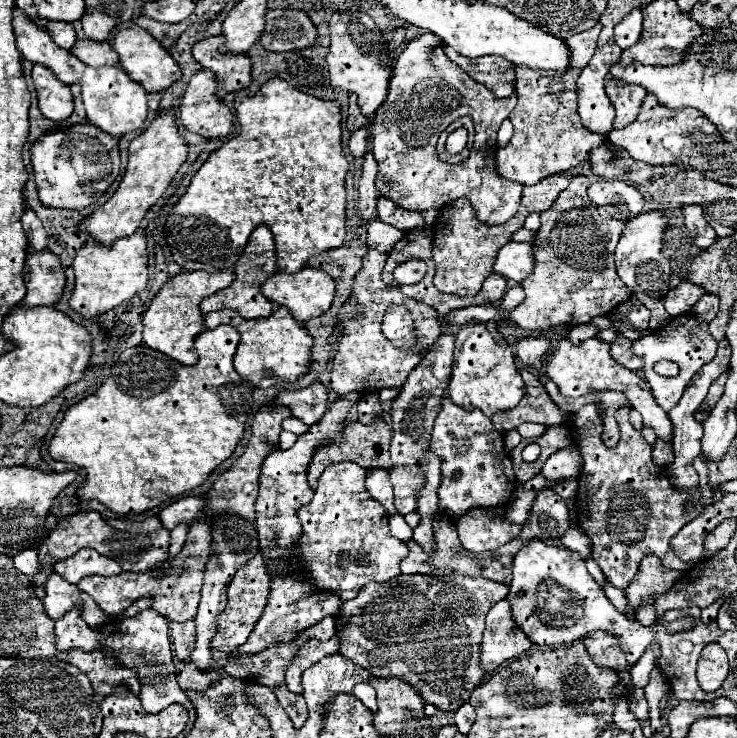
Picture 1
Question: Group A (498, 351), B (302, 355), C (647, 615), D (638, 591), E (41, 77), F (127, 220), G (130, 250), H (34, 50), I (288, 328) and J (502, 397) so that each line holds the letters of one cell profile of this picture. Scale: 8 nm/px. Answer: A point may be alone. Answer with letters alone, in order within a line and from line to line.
A J
B I
C
D
E
F
G
H

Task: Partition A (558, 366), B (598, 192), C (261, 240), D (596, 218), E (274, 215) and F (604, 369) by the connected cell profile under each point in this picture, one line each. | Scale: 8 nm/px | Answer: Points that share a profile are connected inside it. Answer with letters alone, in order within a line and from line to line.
A F
B
C
D
E

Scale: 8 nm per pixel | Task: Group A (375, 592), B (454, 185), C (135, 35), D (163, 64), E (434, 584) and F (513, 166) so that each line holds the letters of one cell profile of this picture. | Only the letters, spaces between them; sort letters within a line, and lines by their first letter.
A E
B
C D
F

